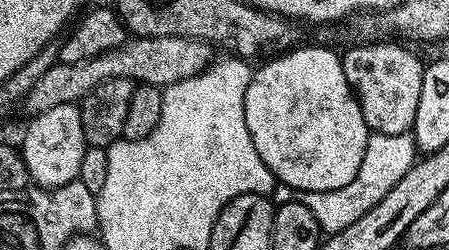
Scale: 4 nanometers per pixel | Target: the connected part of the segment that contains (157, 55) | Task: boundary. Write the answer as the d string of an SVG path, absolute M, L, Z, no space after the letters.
M135 36L124 42L116 50L98 54L89 60L81 60L80 62L56 61L55 66L49 68L49 72L45 72L45 76L41 76L41 80L37 80L37 84L33 84L33 88L29 91L25 99L25 107L27 106L28 115L34 116L41 112L49 112L49 108L57 108L57 104L78 103L80 100L86 99L87 95L96 86L101 85L102 82L109 81L111 78L136 76L135 74L175 74L171 76L200 74L203 70L208 69L213 61L211 50L213 50L212 43L202 42L199 38L182 38L181 36L140 38Z

